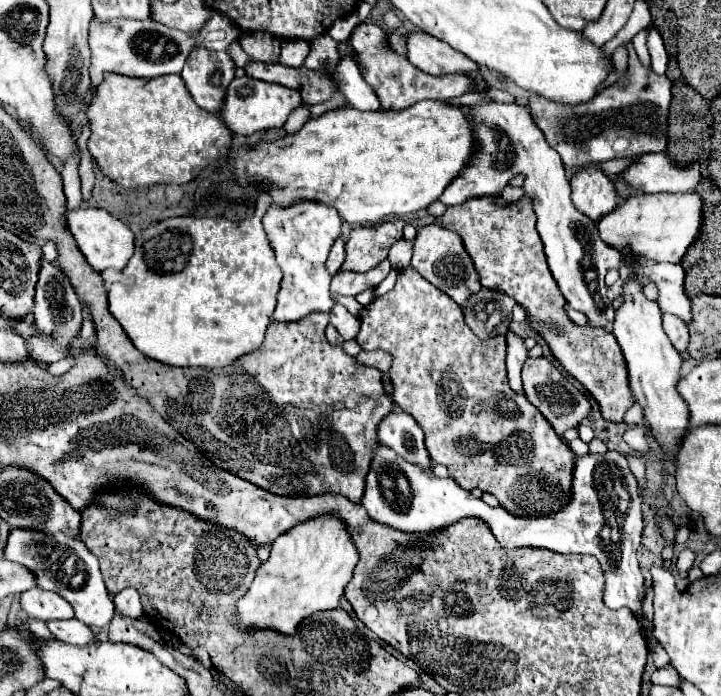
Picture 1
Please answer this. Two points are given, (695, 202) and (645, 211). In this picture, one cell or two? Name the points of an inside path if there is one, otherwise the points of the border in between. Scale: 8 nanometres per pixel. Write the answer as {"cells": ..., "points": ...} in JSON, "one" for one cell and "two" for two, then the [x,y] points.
{"cells":"one","points":[[670,207]]}

